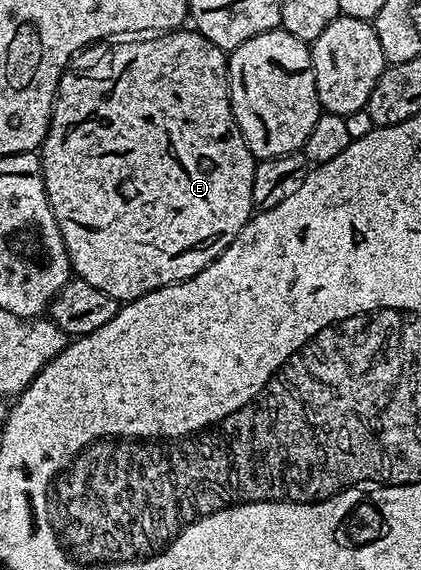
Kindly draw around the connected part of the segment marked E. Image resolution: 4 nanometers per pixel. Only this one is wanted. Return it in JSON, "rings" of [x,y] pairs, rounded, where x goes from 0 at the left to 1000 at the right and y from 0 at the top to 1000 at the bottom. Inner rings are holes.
{"rings":[[[466,51],[439,53],[394,54],[361,65],[316,65],[304,72],[242,72],[176,96],[145,132],[116,225],[93,260],[107,337],[131,374],[140,409],[150,409],[150,430],[164,446],[171,481],[207,493],[207,500],[226,500],[226,507],[245,507],[245,514],[280,528],[328,525],[380,504],[463,486],[463,479],[511,458],[530,437],[558,423],[577,395],[603,375],[596,325],[606,281],[596,261],[587,261],[587,247],[577,247],[577,233],[549,191],[537,91],[523,89]]]}

